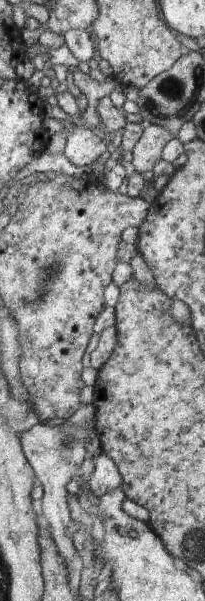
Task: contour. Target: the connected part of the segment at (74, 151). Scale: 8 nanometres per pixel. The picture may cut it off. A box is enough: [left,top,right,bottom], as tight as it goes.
[63,124,107,167]

